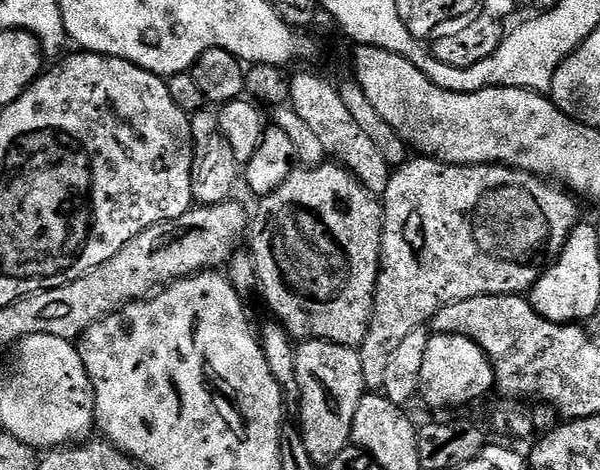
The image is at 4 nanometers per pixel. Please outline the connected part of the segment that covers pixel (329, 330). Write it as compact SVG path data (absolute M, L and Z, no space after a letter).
M328 160L321 166L303 166L292 169L291 174L272 194L262 199L259 211L254 211L249 222L249 253L257 264L257 276L259 277L258 289L263 290L263 298L267 306L272 310L274 317L280 326L287 329L287 333L295 340L325 340L342 346L360 347L369 332L371 317L375 311L375 289L379 283L379 261L381 260L381 232L383 231L383 204L376 195L370 192L352 176L346 168Z

